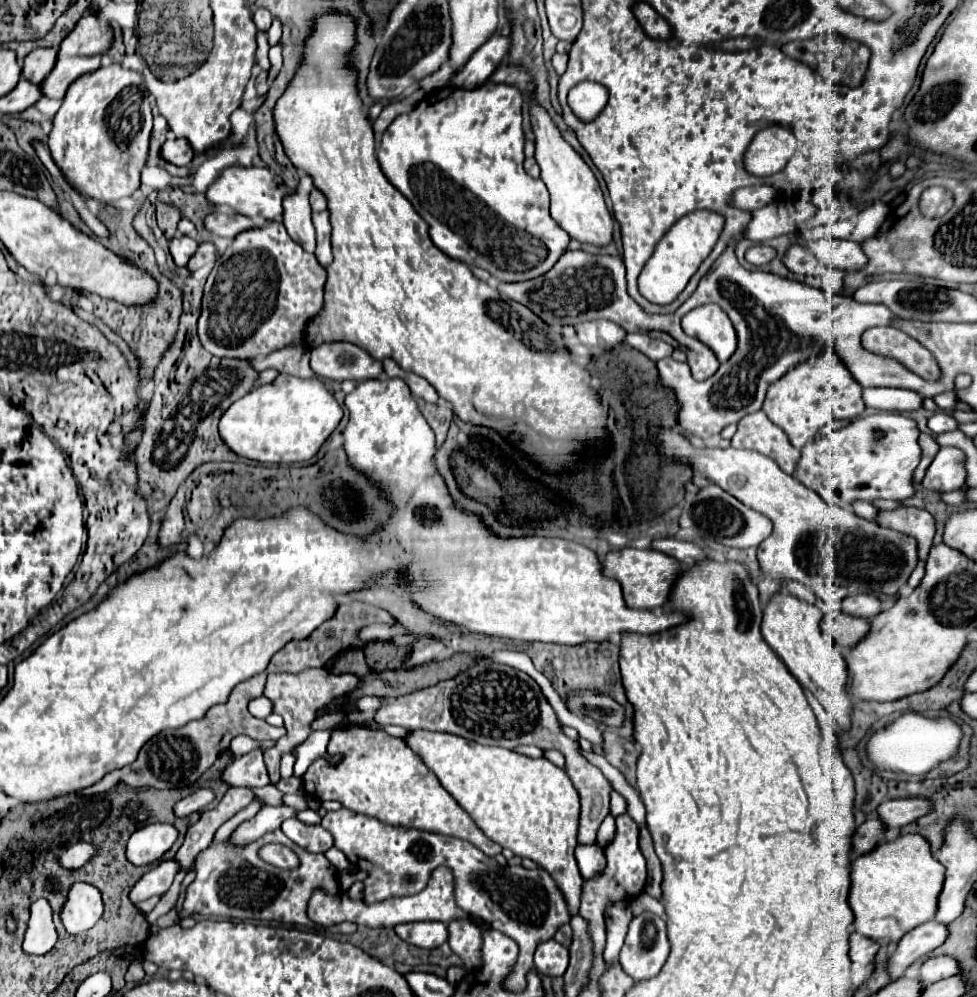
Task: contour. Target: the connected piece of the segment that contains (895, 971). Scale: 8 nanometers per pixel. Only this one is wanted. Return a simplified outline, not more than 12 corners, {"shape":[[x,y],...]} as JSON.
{"shape":[[927,921],[905,933],[887,957],[887,975],[899,979],[917,959],[947,939],[947,927]]}

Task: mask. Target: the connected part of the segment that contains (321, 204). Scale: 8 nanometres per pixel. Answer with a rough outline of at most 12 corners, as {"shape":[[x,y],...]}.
{"shape":[[319,189],[311,191],[313,211],[327,209],[327,197]]}

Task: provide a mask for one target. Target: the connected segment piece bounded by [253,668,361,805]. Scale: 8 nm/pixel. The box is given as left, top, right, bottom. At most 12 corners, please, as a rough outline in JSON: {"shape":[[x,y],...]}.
{"shape":[[326,668],[267,677],[265,697],[287,734],[263,753],[271,783],[263,805],[283,805],[279,757],[307,739],[309,723],[361,680]]}

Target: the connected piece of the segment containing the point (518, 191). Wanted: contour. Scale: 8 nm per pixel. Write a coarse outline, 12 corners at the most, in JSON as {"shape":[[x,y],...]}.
{"shape":[[437,89],[379,165],[449,257],[501,283],[569,235],[523,169],[521,91]]}

